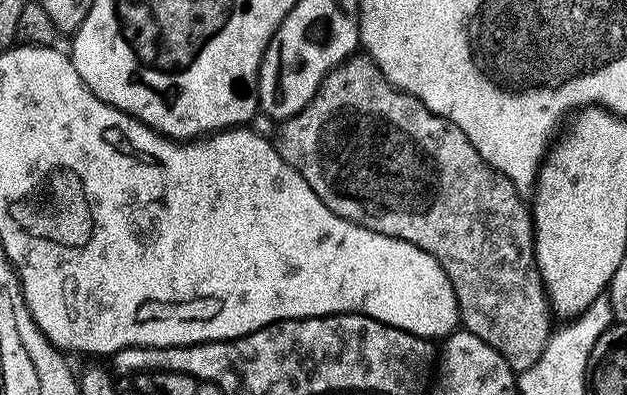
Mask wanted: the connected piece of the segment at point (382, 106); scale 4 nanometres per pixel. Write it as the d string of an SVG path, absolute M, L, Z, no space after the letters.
M354 55L336 65L322 79L321 86L315 91L311 103L307 103L307 107L303 107L303 111L299 111L295 116L280 122L278 129L281 130L278 131L277 137L275 136L277 153L292 169L299 171L299 175L303 175L303 179L311 187L311 191L315 191L315 195L328 209L335 211L335 215L356 225L361 225L365 229L406 241L427 251L427 255L431 255L437 260L439 267L443 267L443 271L455 291L459 321L465 331L477 335L479 339L483 339L484 343L487 343L488 347L493 347L517 375L527 371L538 361L541 352L549 344L551 336L551 328L549 329L551 306L549 298L545 295L545 286L541 284L541 272L537 269L533 259L533 219L530 210L527 208L526 202L525 205L521 202L522 190L516 189L511 183L511 179L507 179L507 175L491 168L483 159L483 155L479 155L479 151L475 151L471 139L467 139L467 135L463 135L463 131L459 131L459 127L455 127L455 123L451 123L445 117L435 115L417 97L413 97L401 89L396 89L381 74L377 64L369 56Z

